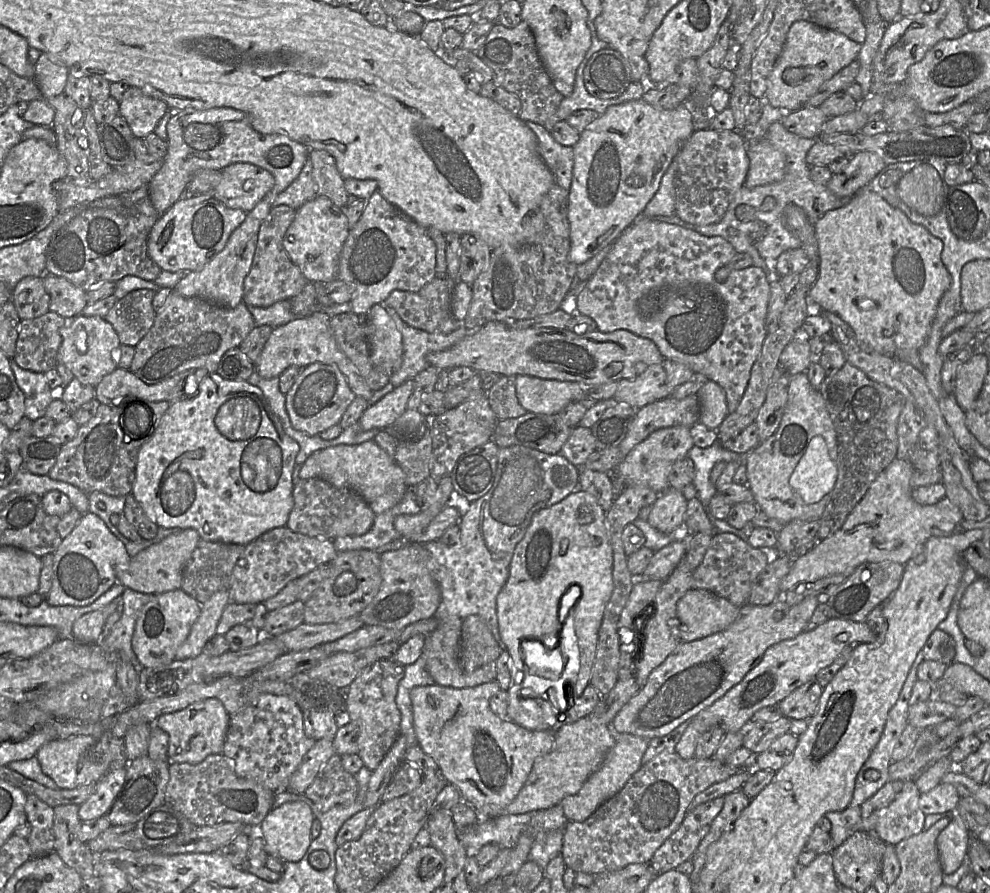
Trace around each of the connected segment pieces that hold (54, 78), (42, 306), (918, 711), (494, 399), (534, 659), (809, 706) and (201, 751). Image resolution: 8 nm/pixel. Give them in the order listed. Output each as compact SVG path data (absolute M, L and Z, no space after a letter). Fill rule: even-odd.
M43 53L38 58L34 66L34 79L45 99L59 96L64 93L69 76L67 67L53 62L46 53Z
M25 277L12 290L11 301L21 320L36 318L47 313L50 300L42 277Z
M934 696L909 707L908 724L918 730L933 728L948 719L954 719L956 708Z
M502 376L487 393L490 406L499 421L524 416L527 411L521 406L516 394L516 376Z
M526 640L522 641L521 649L529 669L554 671L554 674L559 675L564 669L565 662L559 646L547 649L540 640Z
M816 679L808 681L778 704L782 715L790 720L809 720L817 711L823 691Z
M206 698L186 708L159 716L154 725L169 736L168 757L172 762L199 763L210 754L223 752L230 714L217 698Z

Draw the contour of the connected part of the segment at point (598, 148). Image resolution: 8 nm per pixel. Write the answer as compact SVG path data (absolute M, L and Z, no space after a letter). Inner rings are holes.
M631 100L622 104L609 106L606 111L589 124L580 134L578 142L573 147L573 174L571 186L568 194L568 221L570 224L570 251L569 258L577 266L586 263L600 251L612 243L620 234L628 228L635 220L641 219L643 210L647 203L653 198L659 189L661 179L671 162L679 153L685 140L692 134L693 129L693 110L690 105L683 103L672 110L658 110L644 100Z

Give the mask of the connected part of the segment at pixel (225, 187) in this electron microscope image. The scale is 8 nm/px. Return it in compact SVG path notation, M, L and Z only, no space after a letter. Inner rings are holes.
M234 163L221 170L222 178L213 191L213 196L231 209L251 211L273 188L275 179L273 175L250 163Z

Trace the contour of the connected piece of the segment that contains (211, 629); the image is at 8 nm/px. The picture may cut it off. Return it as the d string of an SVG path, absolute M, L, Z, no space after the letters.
M229 589L214 593L201 604L201 613L194 622L188 637L178 648L175 660L195 658L202 653L206 643L216 635L222 613L230 602Z

